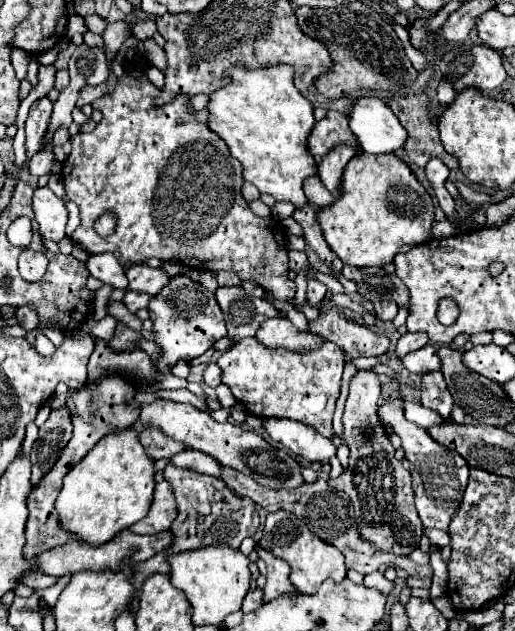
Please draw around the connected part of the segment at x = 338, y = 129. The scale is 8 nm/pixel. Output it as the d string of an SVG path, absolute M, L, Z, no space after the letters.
M329 110L327 116L315 124L309 136L309 152L321 160L339 144L351 144L359 152L359 140L355 140L355 134L351 134L349 118L337 110Z

